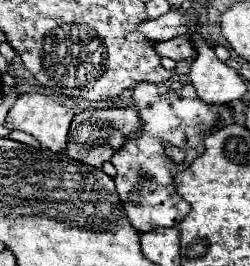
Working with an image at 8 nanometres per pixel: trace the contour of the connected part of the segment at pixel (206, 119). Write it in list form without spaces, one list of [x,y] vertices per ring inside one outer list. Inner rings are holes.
[[[141,82],[133,90],[133,106],[139,108],[143,118],[143,134],[137,140],[129,140],[125,148],[115,152],[111,158],[113,166],[117,168],[115,186],[121,196],[123,208],[129,216],[129,222],[139,232],[151,232],[155,228],[171,228],[177,226],[191,210],[191,204],[185,202],[175,190],[175,174],[183,172],[191,160],[205,152],[203,138],[209,136],[213,130],[221,128],[219,110],[211,104],[199,100],[195,88],[185,84],[181,90],[173,90],[167,84],[149,84]],[[163,144],[175,144],[177,148],[187,152],[183,164],[175,164],[163,152]]]

